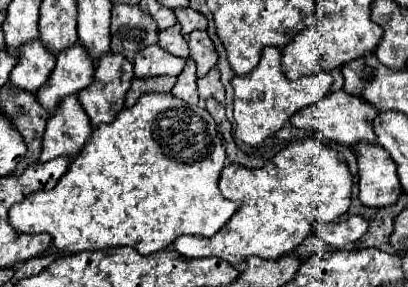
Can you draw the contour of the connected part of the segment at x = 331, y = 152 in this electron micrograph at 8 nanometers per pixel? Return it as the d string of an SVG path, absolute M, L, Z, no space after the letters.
M306 138L288 144L280 150L264 168L250 170L240 168L234 164L226 164L220 174L220 192L228 200L242 200L238 212L228 220L228 224L218 230L212 238L202 236L180 236L174 240L174 250L184 258L222 258L232 266L248 260L250 256L260 256L266 260L288 256L310 232L316 222L334 222L342 214L346 214L350 206L350 192L352 192L352 174L344 162L344 158L330 146L324 146L316 138Z

